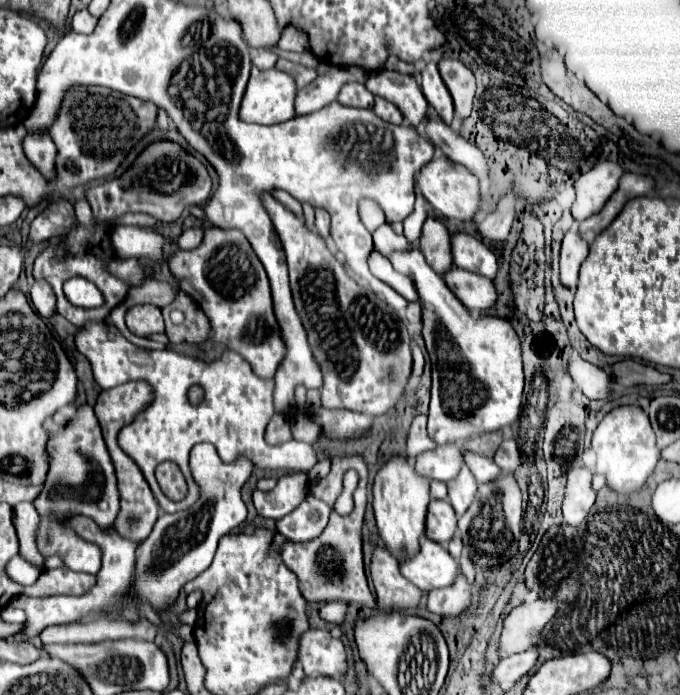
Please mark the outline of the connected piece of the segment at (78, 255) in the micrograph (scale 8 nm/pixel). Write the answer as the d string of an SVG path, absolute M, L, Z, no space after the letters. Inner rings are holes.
M85 199L77 201L74 204L74 210L76 226L58 244L48 246L36 258L32 274L34 274L36 280L46 280L52 286L52 290L56 294L56 312L62 314L66 320L70 320L74 326L82 328L86 322L100 322L100 320L104 320L126 298L126 294L130 290L130 284L126 284L124 280L120 280L118 276L114 276L108 270L108 262L116 258L116 252L112 248L112 228L118 226L118 224L132 224L132 226L140 226L140 228L152 228L158 220L148 216L148 214L124 214L118 220L112 220L112 222L98 222L98 220L94 220L91 207ZM58 246L64 248L64 256L60 256L60 258L56 256L56 248ZM70 276L84 276L90 282L96 282L96 286L104 294L104 304L100 308L92 308L92 310L82 310L82 308L70 306L70 302L64 298L64 292L62 292L62 284Z

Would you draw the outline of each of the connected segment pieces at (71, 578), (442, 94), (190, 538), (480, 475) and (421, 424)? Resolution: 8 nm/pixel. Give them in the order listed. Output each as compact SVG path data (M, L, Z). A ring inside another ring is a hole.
M56 568L42 572L42 578L38 578L38 584L28 588L28 596L56 596L56 594L84 594L92 584L96 582L96 576L72 572L66 568Z
M428 60L422 74L420 74L420 84L422 84L422 92L428 100L428 104L436 110L436 114L450 124L454 118L454 108L452 108L452 96L446 88L446 84L442 82L442 76L438 72L438 64L434 60Z
M198 444L190 452L190 470L200 488L198 500L188 510L160 516L150 536L140 542L136 592L142 600L148 600L158 614L168 610L188 580L196 578L212 564L218 540L240 526L248 514L240 496L240 490L252 472L252 464L246 458L224 464L210 444Z
M464 454L466 466L472 470L478 484L490 484L492 480L498 480L502 476L502 470L496 466L494 460L488 460L478 454Z
M416 416L408 434L408 458L414 458L418 452L426 452L430 448L436 448L436 442L428 436L426 416Z

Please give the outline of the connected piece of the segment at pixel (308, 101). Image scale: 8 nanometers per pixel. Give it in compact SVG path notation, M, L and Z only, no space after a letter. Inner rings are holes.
M328 66L326 74L320 74L314 82L300 88L296 94L296 114L310 114L316 112L328 104L332 104L342 86L350 82L364 84L368 80L370 72L356 68L356 66Z

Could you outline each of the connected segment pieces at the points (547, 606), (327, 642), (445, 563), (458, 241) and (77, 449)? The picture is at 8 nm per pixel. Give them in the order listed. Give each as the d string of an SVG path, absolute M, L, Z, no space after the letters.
M544 598L520 604L504 620L500 644L510 644L510 654L532 648L542 628L558 614L560 604L564 604L564 600L544 600Z
M308 630L300 640L298 660L306 676L342 678L348 672L346 648L328 630Z
M420 538L420 552L400 566L404 578L416 584L420 590L430 592L434 588L448 588L460 574L460 564L448 554L444 546Z
M470 234L452 236L452 258L458 268L476 272L490 280L494 280L498 274L498 260L494 252L488 246L484 246L482 240Z
M82 406L76 418L70 420L62 432L52 434L50 438L52 440L48 442L48 450L52 462L44 490L34 500L36 510L40 514L84 514L90 516L98 526L108 528L120 512L120 492L116 484L114 464L102 440L102 432L94 416L94 410L90 406Z

